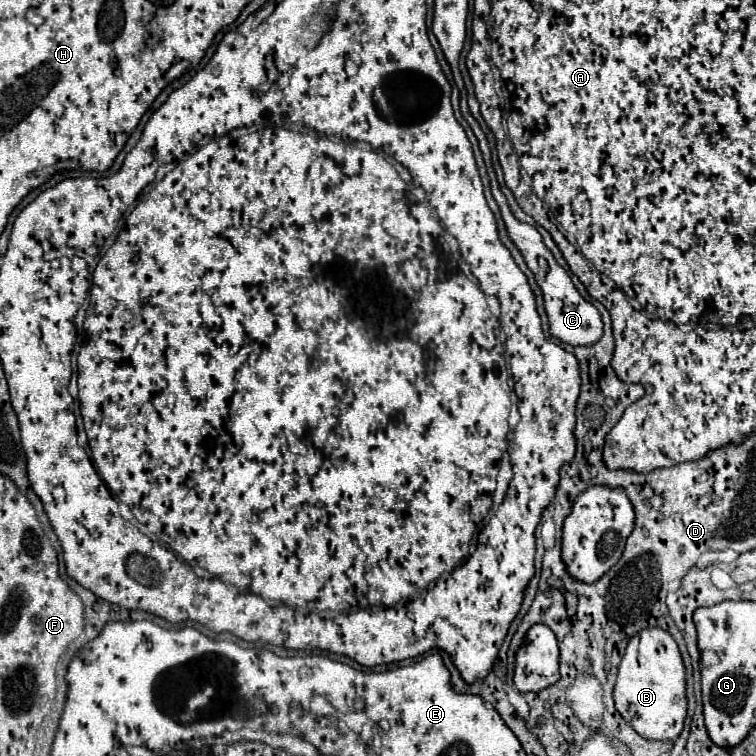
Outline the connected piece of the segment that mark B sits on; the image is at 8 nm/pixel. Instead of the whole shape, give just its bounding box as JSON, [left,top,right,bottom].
[614,627,686,741]

